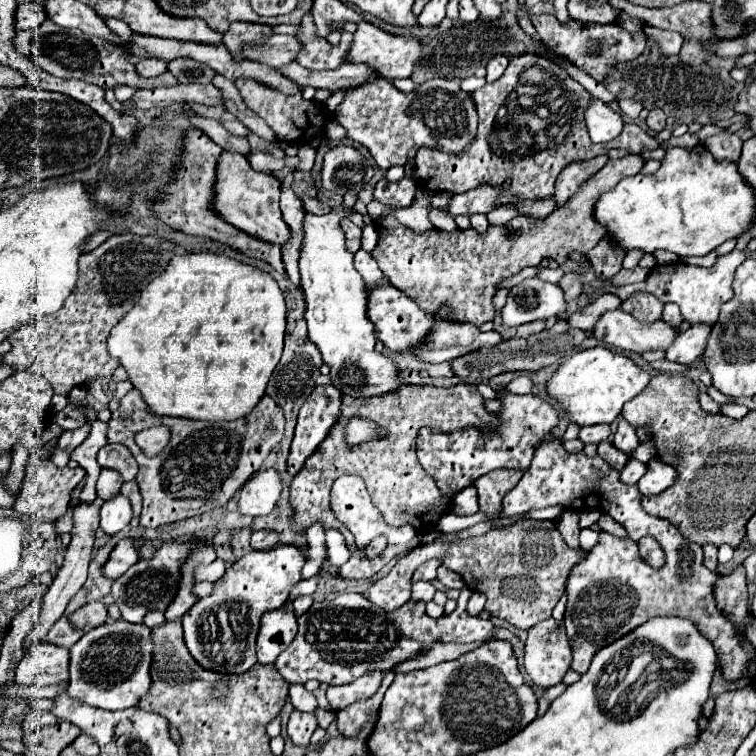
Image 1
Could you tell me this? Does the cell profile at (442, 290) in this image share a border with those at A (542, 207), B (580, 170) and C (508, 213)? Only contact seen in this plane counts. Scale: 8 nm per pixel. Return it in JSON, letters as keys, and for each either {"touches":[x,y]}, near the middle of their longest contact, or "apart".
{"A":{"touches":[540,218]},"B":{"touches":[582,183]},"C":{"touches":[507,222]}}

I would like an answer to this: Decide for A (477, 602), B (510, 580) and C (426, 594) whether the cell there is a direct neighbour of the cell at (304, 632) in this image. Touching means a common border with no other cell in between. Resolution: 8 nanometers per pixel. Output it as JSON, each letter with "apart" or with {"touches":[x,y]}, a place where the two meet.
{"A":{"touches":[469,612]},"B":{"touches":[379,608]},"C":{"touches":[418,600]}}

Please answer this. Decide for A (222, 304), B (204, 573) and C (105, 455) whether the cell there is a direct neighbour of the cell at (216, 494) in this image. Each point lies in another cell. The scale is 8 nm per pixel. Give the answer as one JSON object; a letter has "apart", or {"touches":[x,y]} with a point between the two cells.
{"A":{"touches":[191,419]},"B":"apart","C":{"touches":[134,459]}}

